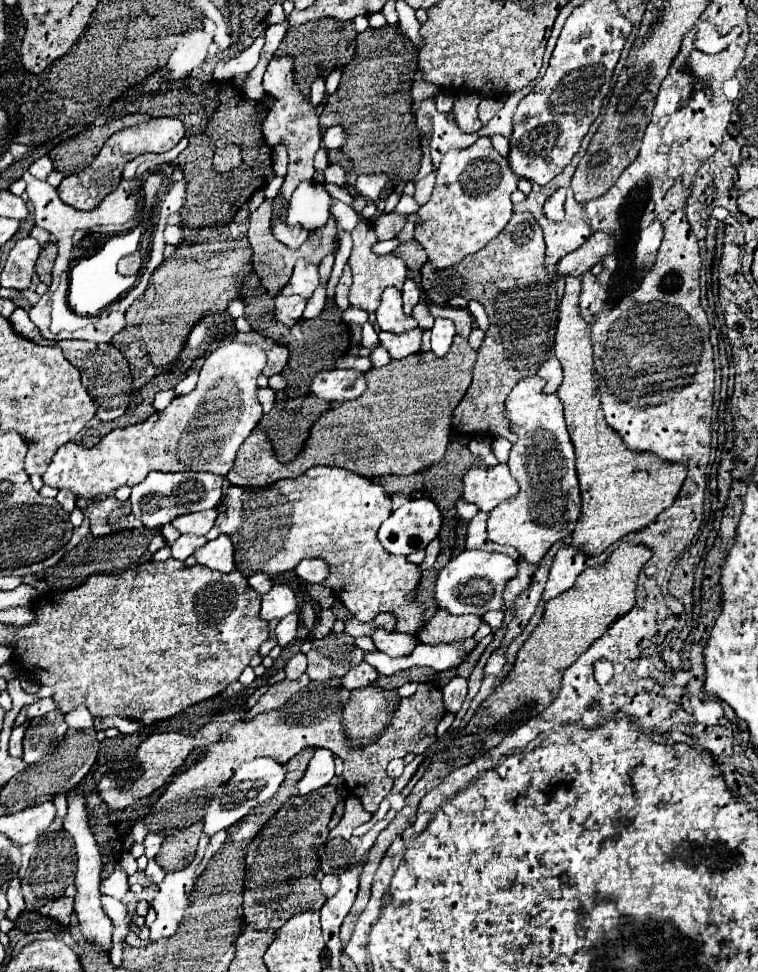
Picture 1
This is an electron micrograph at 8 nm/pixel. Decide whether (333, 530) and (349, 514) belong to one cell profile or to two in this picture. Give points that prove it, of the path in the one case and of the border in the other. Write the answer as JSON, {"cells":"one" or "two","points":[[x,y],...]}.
{"cells":"one","points":[[340,524]]}

